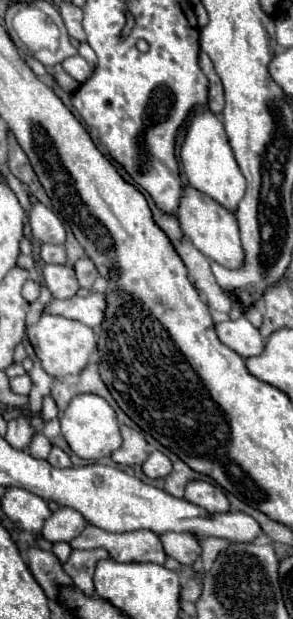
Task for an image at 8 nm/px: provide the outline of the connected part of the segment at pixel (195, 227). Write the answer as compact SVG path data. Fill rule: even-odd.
M193 186L183 188L179 208L177 208L177 220L181 224L183 234L205 256L209 256L211 260L219 262L225 268L239 268L243 264L243 248L239 242L239 228L237 228L235 214L225 210L223 206L217 206L213 198L209 198L207 194L201 194L199 190L193 190Z

